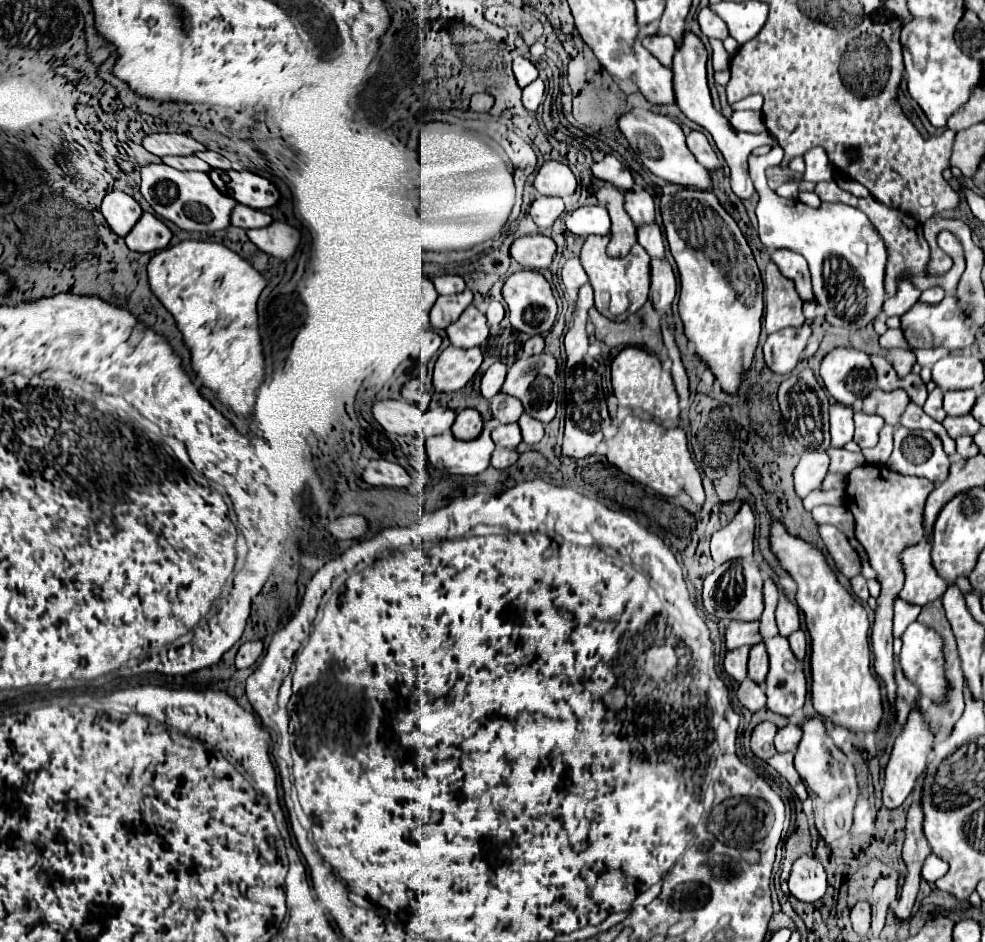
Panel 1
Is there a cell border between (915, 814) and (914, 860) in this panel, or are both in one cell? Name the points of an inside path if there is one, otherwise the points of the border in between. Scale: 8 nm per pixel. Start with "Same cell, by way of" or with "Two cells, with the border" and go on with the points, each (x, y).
Same cell, by way of (912, 857)

